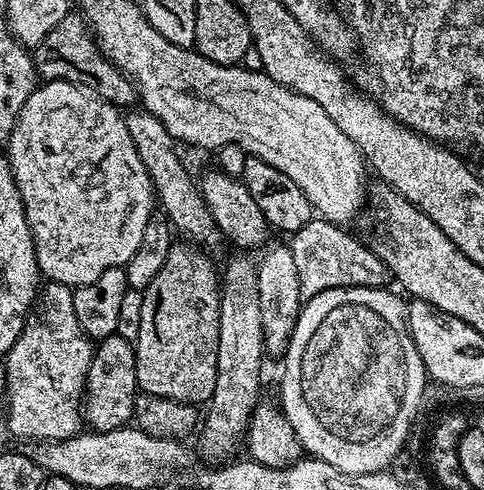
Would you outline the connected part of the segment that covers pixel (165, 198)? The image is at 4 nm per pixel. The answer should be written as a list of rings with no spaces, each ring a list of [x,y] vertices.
[[[128,111],[125,119],[129,126],[129,134],[137,146],[137,158],[141,158],[147,173],[151,175],[151,184],[155,187],[157,204],[161,212],[163,208],[162,215],[170,221],[178,235],[179,232],[183,235],[180,237],[186,238],[196,246],[218,241],[219,230],[205,206],[203,195],[199,193],[196,177],[191,177],[191,172],[183,165],[182,158],[175,153],[177,142],[171,137],[169,130],[165,130],[165,122],[161,122],[161,118],[157,118],[152,112],[135,111]]]

